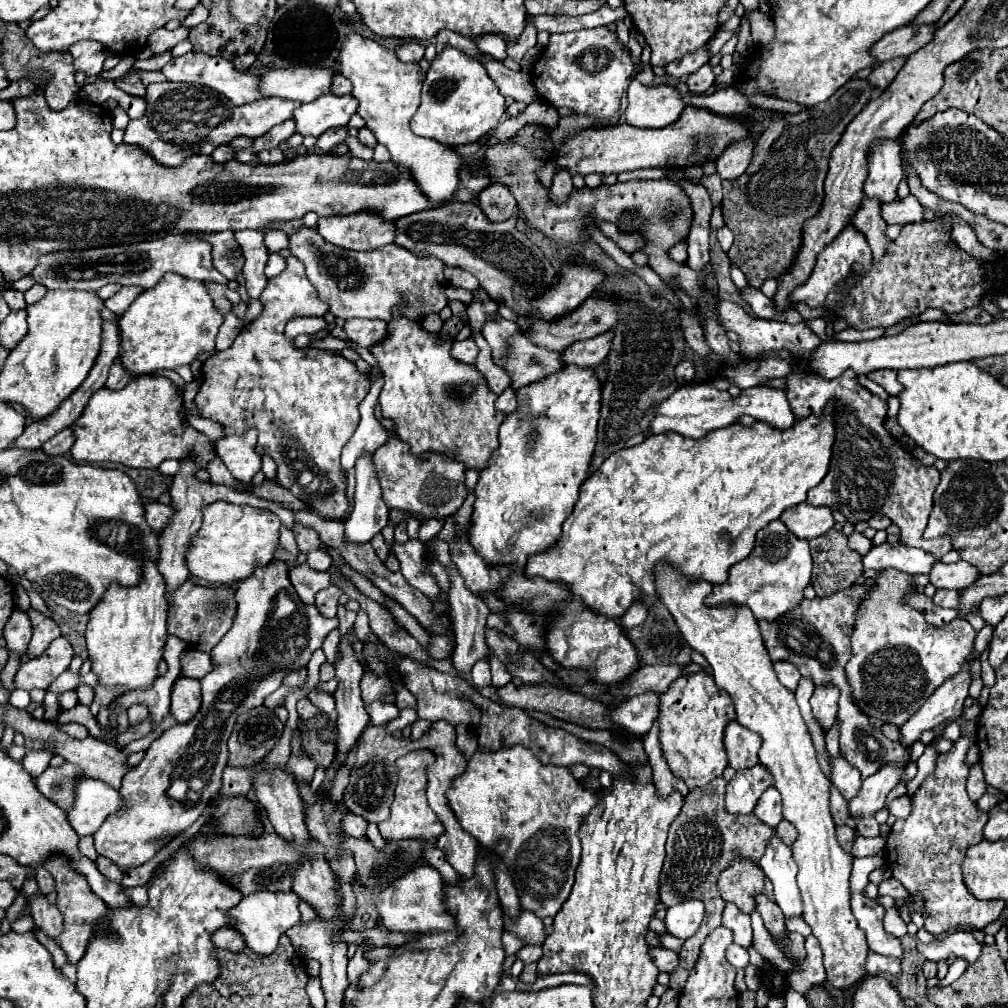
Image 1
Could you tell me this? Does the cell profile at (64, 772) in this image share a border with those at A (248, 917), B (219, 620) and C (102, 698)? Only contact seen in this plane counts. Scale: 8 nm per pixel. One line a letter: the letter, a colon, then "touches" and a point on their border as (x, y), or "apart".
A: apart
B: apart
C: apart

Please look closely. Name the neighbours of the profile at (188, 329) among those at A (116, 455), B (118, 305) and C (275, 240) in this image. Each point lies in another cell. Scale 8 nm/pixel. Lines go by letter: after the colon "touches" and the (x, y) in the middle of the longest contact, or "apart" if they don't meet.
A: touches (141, 375)
B: touches (130, 303)
C: apart

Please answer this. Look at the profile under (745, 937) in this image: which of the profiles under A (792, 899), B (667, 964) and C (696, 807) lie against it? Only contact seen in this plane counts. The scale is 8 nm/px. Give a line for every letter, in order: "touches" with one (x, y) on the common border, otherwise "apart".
A: apart
B: apart
C: touches (722, 913)

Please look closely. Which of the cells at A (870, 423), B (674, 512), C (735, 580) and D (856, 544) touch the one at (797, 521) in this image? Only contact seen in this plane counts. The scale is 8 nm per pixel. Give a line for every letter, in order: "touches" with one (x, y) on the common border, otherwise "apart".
A: touches (819, 505)
B: touches (790, 507)
C: touches (792, 531)
D: apart

